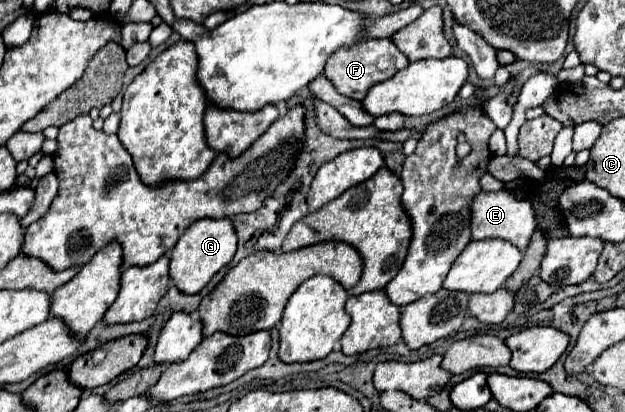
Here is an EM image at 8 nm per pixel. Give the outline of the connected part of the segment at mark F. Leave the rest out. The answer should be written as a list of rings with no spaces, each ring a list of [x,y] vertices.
[[[364,39],[356,47],[336,51],[336,55],[332,55],[332,59],[328,59],[324,75],[328,79],[332,79],[332,83],[336,85],[336,89],[342,95],[362,101],[366,97],[366,93],[370,91],[370,87],[374,87],[380,81],[386,81],[400,69],[408,67],[408,63],[410,61],[406,59],[406,55],[400,53],[400,49],[390,39]]]

